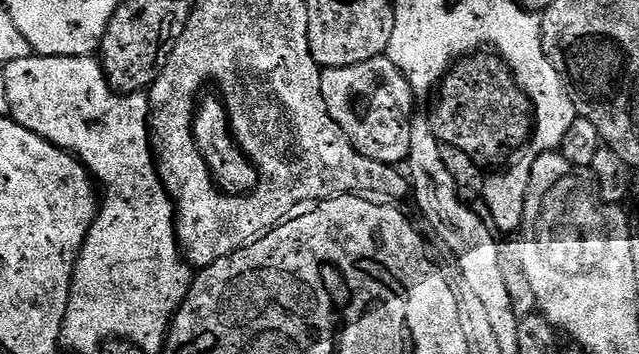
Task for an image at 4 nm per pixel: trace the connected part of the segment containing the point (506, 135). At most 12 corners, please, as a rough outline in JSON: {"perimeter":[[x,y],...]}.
{"perimeter":[[498,57],[448,70],[429,110],[439,143],[495,168],[533,111]]}

